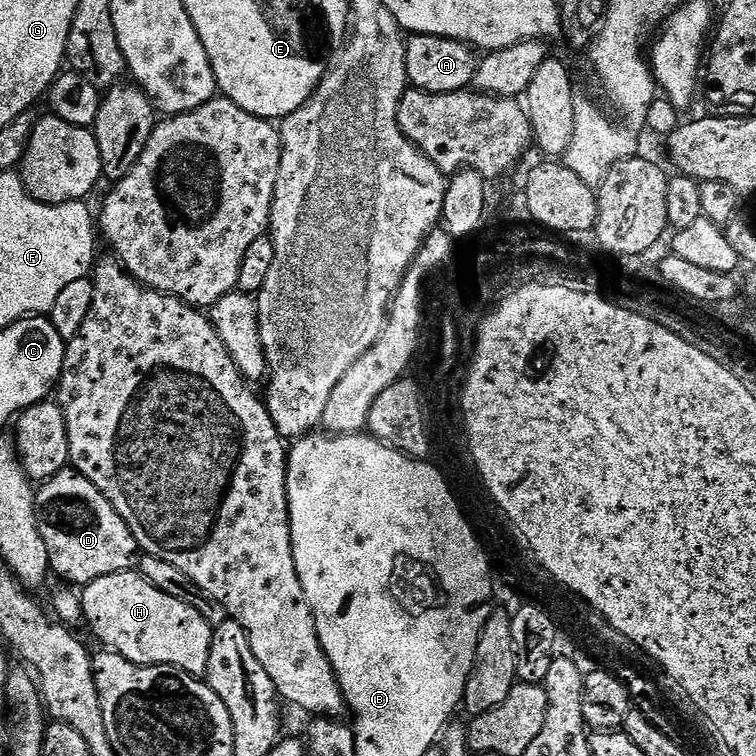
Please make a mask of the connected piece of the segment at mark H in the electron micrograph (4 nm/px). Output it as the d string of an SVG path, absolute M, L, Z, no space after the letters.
M139 571L106 574L106 578L94 578L94 582L83 585L80 592L80 605L84 611L83 623L101 640L105 649L119 654L135 664L153 664L154 666L174 666L200 678L208 671L210 646L212 645L213 625L208 623L194 606L186 606L186 602L178 602L178 598L170 598L170 594L162 594L158 586L140 575Z

